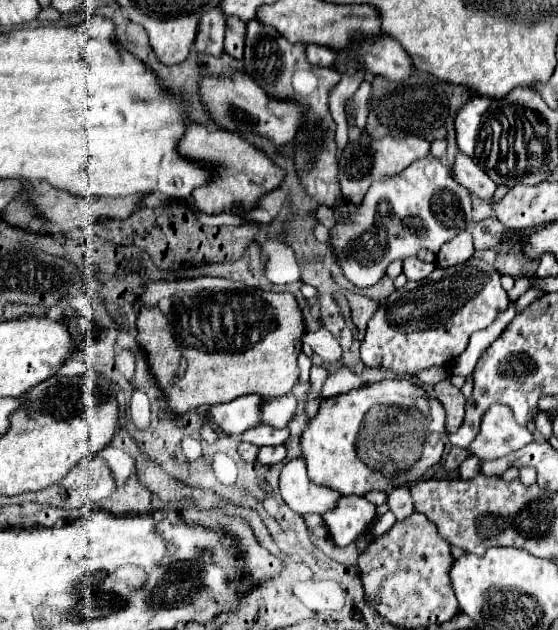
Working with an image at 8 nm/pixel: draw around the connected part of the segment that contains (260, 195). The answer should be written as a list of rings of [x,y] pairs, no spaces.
[[[192,123],[186,129],[184,139],[180,141],[180,153],[196,161],[210,163],[216,169],[214,183],[208,187],[198,187],[192,195],[196,209],[208,215],[232,213],[236,207],[240,207],[242,213],[248,213],[256,209],[270,191],[278,189],[286,177],[286,171],[280,169],[262,149],[250,145],[234,133],[218,129],[210,131],[200,123]]]

